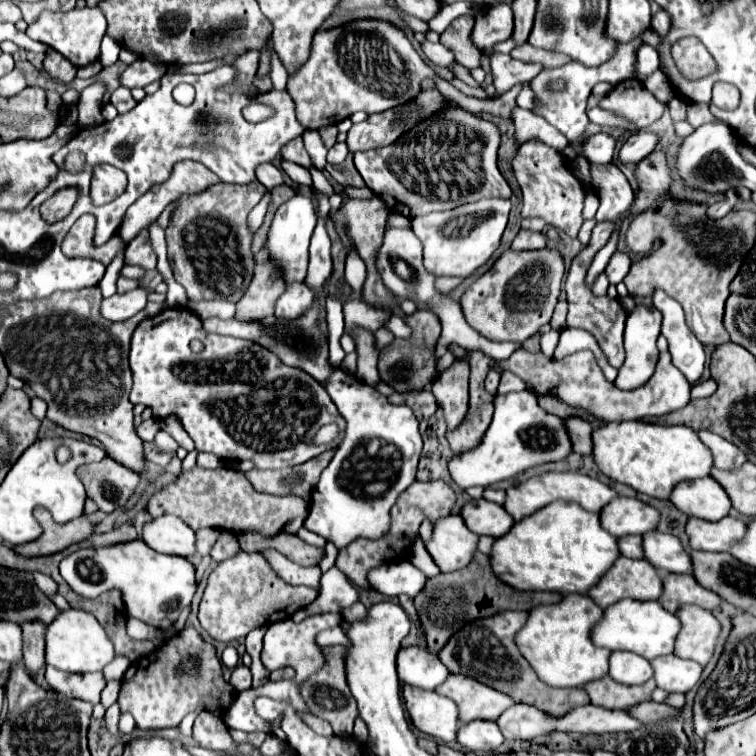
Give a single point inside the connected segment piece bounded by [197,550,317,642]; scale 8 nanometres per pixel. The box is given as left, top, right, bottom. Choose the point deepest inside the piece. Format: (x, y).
(243, 592)

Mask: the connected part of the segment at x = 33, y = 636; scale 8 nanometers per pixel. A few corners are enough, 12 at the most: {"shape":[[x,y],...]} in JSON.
{"shape":[[21,624],[25,666],[35,674],[45,666],[45,624]]}

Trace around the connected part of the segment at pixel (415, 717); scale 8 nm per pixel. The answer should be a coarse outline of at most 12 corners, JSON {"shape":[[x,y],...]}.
{"shape":[[403,686],[409,718],[419,732],[455,742],[453,700]]}

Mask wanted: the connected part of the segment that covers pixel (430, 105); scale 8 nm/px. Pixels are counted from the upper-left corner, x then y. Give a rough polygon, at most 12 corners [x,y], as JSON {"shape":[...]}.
{"shape":[[437,88],[371,114],[347,132],[349,152],[395,142],[447,102]]}

